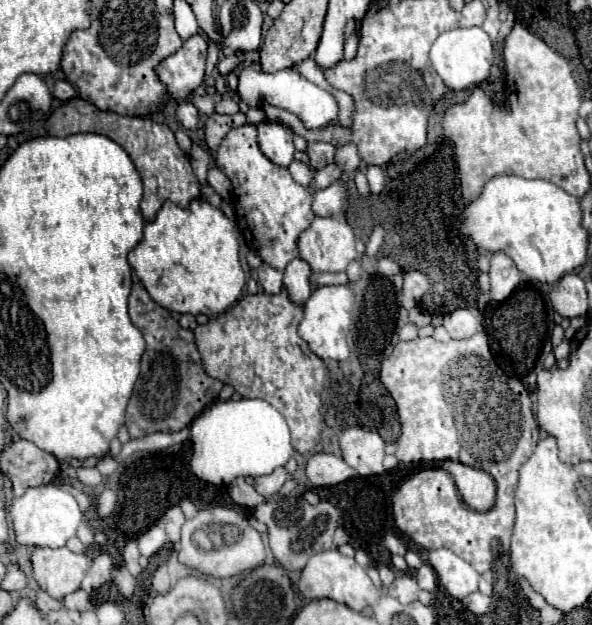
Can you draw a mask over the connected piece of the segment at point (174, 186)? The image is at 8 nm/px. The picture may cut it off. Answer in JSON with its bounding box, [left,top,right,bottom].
[46,96,200,210]

